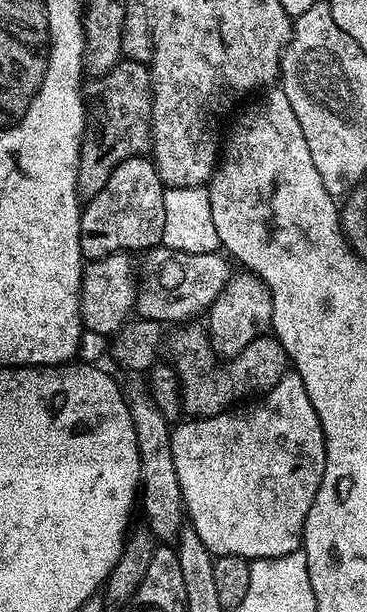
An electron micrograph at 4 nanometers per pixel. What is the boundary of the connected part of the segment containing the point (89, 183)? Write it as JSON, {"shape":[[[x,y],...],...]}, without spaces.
{"shape":[[[119,61],[108,73],[91,78],[84,87],[84,102],[88,122],[86,134],[82,136],[82,152],[78,166],[78,193],[83,200],[89,201],[104,189],[108,177],[112,177],[112,169],[120,165],[120,161],[131,159],[137,155],[145,156],[151,150],[150,142],[150,105],[152,102],[152,84],[150,69],[145,63]]]}

